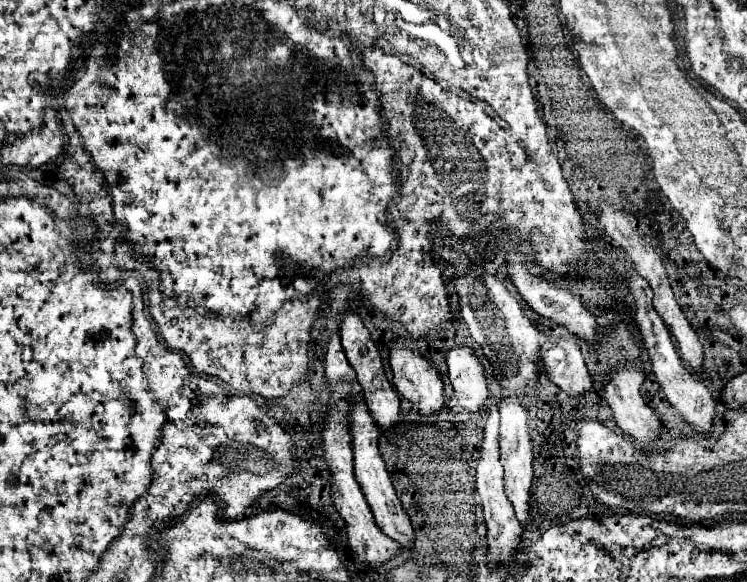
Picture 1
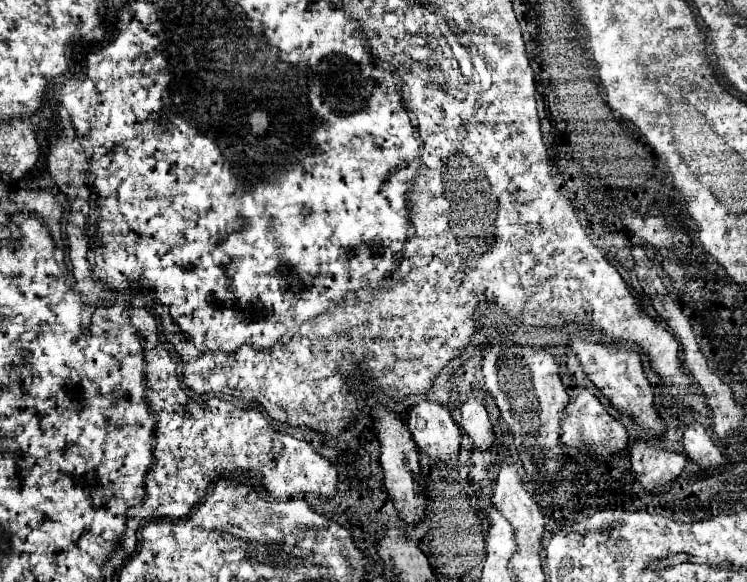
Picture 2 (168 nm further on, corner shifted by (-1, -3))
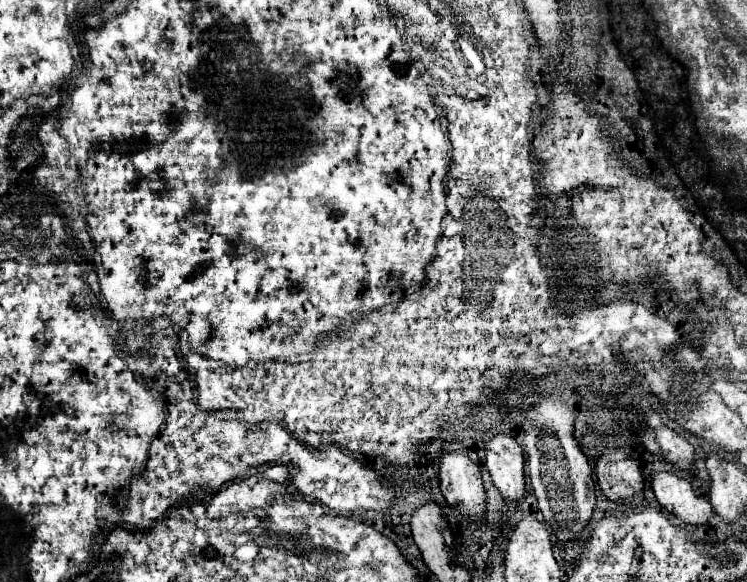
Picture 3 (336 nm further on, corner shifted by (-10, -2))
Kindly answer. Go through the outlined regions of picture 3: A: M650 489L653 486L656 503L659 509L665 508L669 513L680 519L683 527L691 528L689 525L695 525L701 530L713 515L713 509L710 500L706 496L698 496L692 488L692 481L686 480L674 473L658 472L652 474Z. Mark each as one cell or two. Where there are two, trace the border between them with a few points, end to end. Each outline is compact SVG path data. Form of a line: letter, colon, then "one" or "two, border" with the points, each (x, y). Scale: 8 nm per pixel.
A: one

